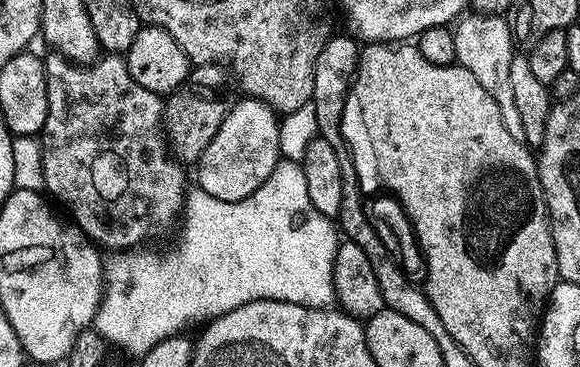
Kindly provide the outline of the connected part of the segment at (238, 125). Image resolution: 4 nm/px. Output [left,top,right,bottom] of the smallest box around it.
[197,97,280,200]

